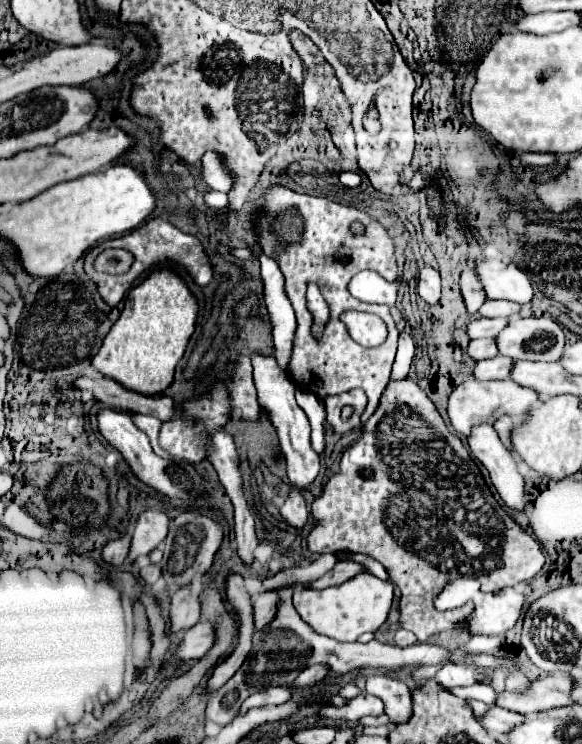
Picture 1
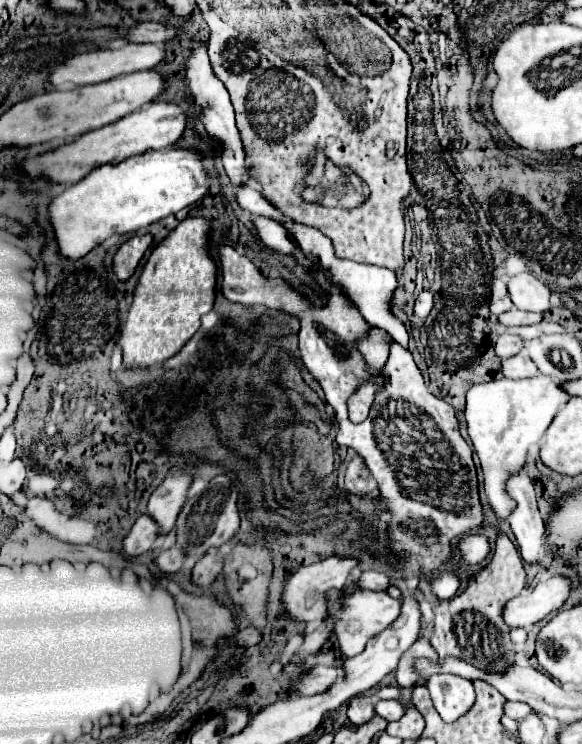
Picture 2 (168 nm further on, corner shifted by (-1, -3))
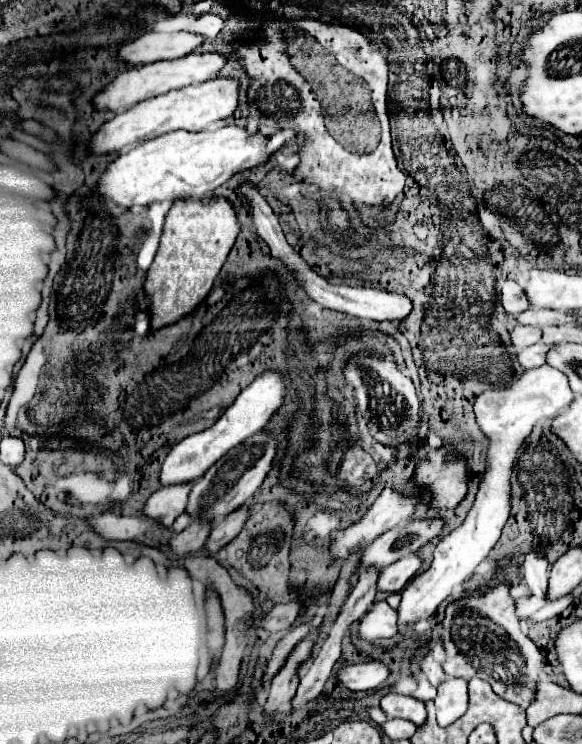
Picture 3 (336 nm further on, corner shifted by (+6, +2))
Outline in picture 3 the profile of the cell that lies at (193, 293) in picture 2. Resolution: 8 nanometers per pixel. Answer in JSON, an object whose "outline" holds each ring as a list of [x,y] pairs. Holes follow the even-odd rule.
{"outline":[[[205,197],[173,201],[163,225],[159,251],[147,271],[145,291],[149,295],[149,327],[157,331],[191,313],[211,291],[229,251],[239,235],[239,221],[227,197]]]}

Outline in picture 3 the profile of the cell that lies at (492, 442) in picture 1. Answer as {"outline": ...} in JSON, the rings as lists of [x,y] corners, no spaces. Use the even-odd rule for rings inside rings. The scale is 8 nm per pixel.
{"outline":[[[535,551],[525,555],[525,581],[529,585],[529,591],[533,597],[545,601],[545,593],[547,593],[547,579],[549,579],[549,565],[547,559],[543,555],[537,555]]]}

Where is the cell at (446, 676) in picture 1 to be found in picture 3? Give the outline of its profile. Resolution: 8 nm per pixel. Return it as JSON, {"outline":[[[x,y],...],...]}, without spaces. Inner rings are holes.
{"outline":[[[449,677],[437,687],[435,707],[437,707],[437,723],[441,727],[451,725],[457,717],[461,717],[467,709],[467,681]]]}

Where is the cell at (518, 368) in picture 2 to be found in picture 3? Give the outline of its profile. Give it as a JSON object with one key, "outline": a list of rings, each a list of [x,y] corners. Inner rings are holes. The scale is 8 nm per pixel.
{"outline":[[[537,343],[537,345],[531,345],[527,349],[523,349],[519,353],[519,363],[525,367],[525,369],[533,369],[533,367],[541,367],[545,365],[545,353],[553,349],[553,345],[545,345],[545,343]]]}

